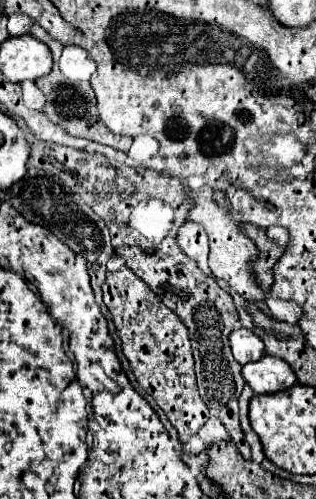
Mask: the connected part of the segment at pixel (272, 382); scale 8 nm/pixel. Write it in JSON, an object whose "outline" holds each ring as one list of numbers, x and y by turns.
{"outline":[[264,355,260,361,246,363,242,367,242,375,256,395,284,391,296,383,292,367,284,359,274,355]]}

